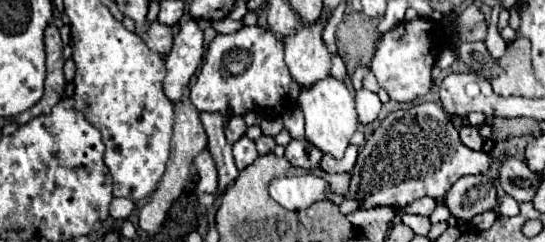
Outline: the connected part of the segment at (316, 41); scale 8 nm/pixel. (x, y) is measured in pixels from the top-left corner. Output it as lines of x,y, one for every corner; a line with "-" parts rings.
322,19
314,25
298,25
292,35
282,37
284,61
302,89
312,87
330,73
330,51
320,37
326,24

